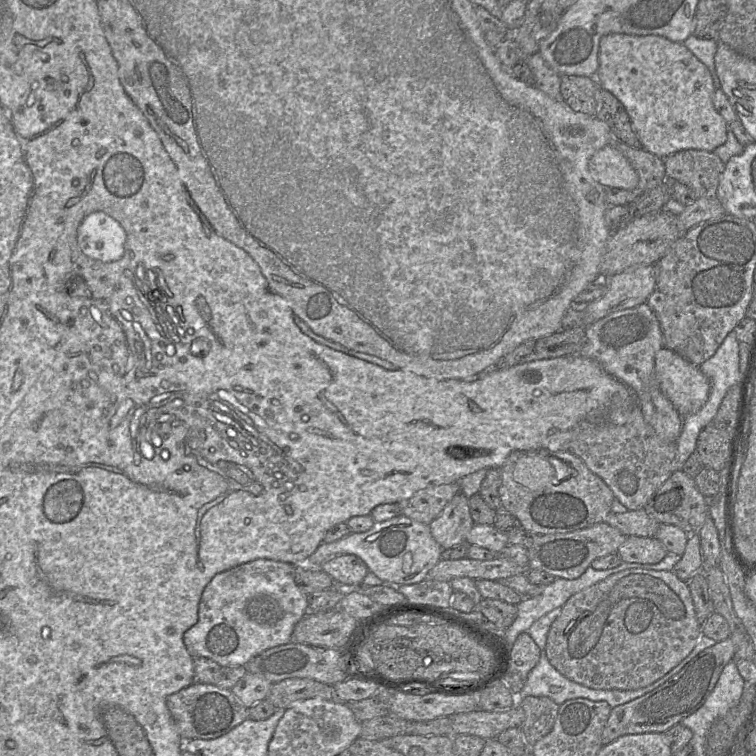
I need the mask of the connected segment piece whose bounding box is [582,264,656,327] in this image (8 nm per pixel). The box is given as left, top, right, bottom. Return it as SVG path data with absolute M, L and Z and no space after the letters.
M633 266L602 280L606 281L606 292L599 299L588 302L584 327L613 312L645 303L656 286L656 266Z

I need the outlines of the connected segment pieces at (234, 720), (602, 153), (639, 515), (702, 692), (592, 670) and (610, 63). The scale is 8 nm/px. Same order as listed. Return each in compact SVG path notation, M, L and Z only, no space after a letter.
M196 681L169 695L166 698L166 706L183 739L218 738L249 718L248 708L240 702L230 689Z
M612 144L598 150L589 160L593 178L610 188L633 190L638 187L639 177L628 159Z
M645 509L628 510L625 513L610 512L606 523L628 536L655 537L659 523Z
M731 638L699 652L677 674L654 690L611 709L602 732L603 746L620 736L648 732L664 733L682 719L697 711L714 689L723 668L735 657Z
M627 569L572 595L561 608L561 614L554 620L547 636L546 655L551 665L566 678L583 686L602 690L635 690L648 686L665 676L686 658L697 644L701 633L693 600L687 582L680 580L672 571L648 569Z
M605 35L600 39L599 67L594 78L624 106L642 148L659 158L688 149L713 152L727 140L728 123L713 105L716 88L711 73L683 43L657 35Z

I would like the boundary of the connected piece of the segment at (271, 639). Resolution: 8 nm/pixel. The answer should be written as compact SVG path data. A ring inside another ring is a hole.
M256 559L215 575L199 602L198 620L183 636L193 657L206 657L226 666L244 666L261 652L287 644L297 623L308 613L309 596L295 582L296 566L271 559Z

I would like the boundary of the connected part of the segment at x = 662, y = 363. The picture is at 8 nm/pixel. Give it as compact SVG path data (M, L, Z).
M665 346L655 355L655 376L659 388L682 418L696 413L709 399L710 381L700 366Z

